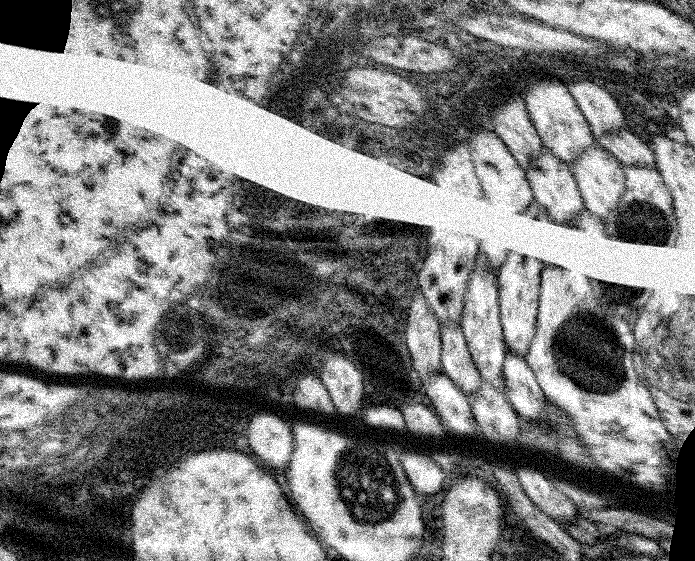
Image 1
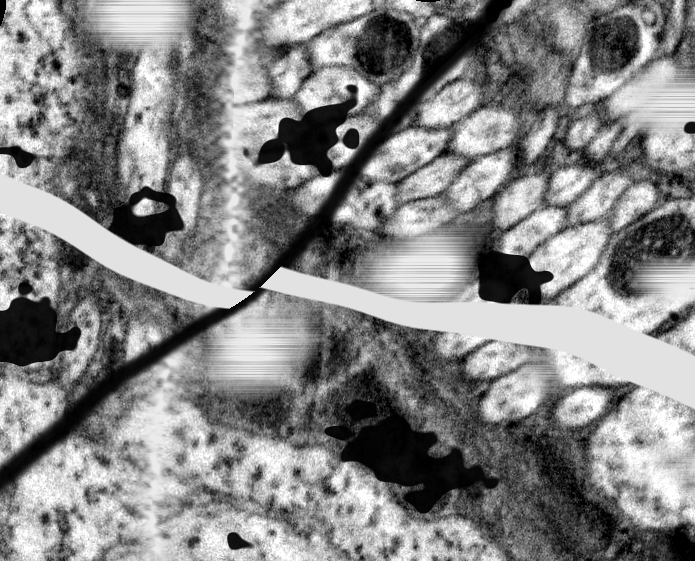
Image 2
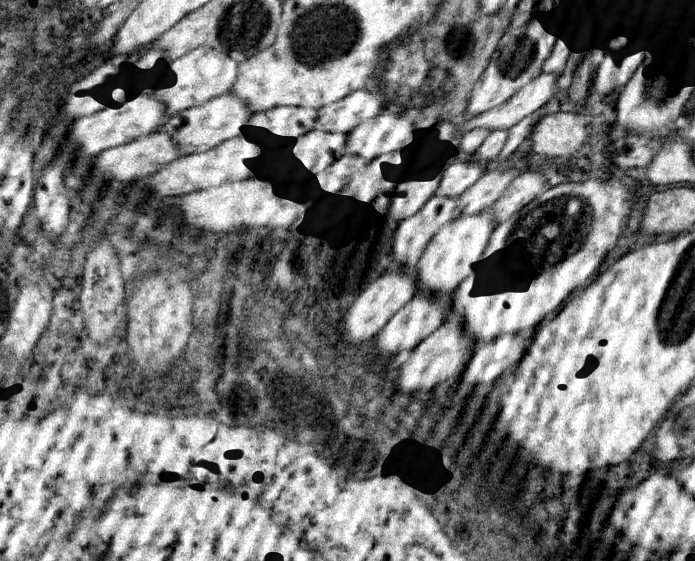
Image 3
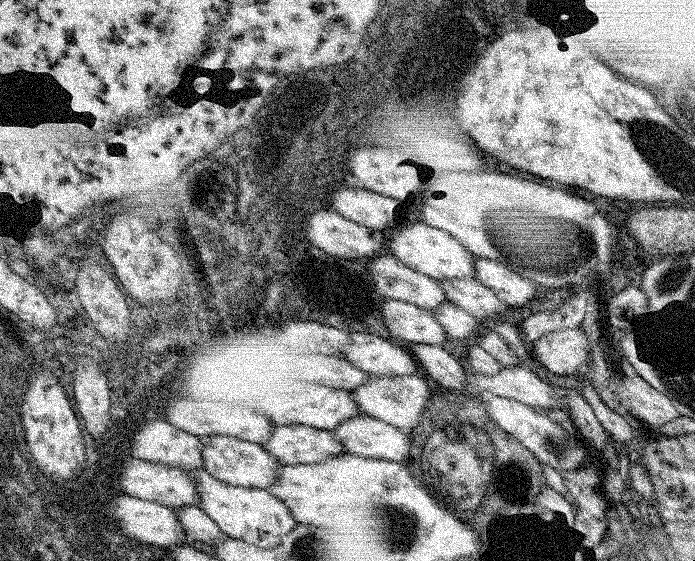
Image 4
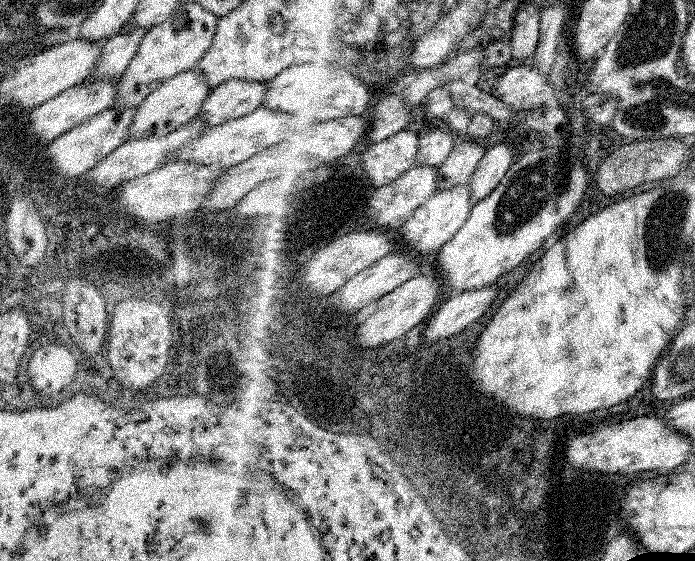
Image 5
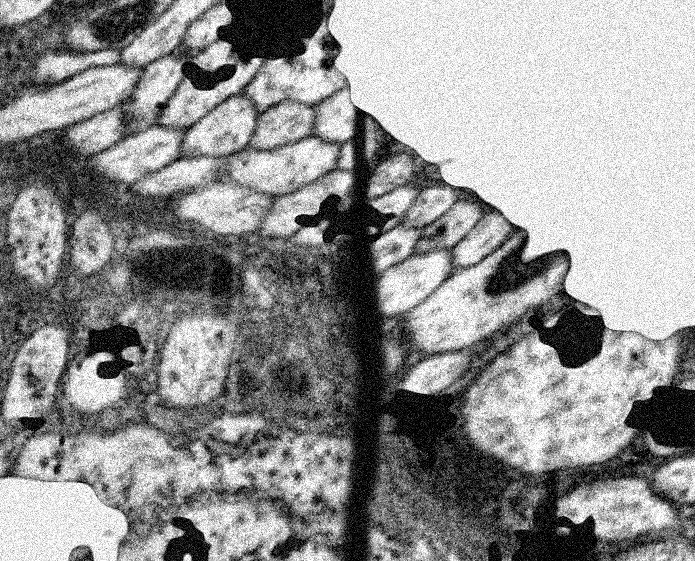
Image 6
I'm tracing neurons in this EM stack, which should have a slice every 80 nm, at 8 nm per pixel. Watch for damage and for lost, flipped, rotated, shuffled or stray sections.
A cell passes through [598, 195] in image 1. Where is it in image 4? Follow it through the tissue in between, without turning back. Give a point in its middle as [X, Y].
[256, 515]

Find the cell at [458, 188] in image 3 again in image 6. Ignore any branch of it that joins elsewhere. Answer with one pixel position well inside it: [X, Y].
[436, 201]

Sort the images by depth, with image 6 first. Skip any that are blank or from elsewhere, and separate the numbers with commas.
6, 5, 4, 3, 2, 1

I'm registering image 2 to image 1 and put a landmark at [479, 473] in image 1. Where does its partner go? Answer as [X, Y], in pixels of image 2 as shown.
[650, 138]

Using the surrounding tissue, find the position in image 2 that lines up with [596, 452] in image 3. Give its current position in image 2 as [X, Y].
[673, 515]

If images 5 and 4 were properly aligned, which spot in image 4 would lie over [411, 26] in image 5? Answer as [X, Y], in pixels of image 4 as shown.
[488, 441]

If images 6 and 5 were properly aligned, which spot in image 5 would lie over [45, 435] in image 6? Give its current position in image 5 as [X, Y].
[0, 422]

